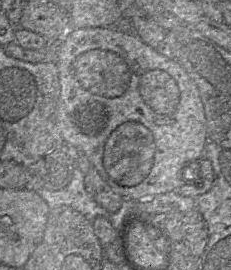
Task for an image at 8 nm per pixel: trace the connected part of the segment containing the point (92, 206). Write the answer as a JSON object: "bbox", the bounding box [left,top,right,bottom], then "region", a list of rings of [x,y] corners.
{"bbox":[37,168,110,221],"region":[[[75,168],[70,183],[63,189],[51,191],[42,188],[37,193],[47,203],[50,210],[69,206],[93,221],[98,216],[110,216],[87,192],[85,188],[85,174]]]}

